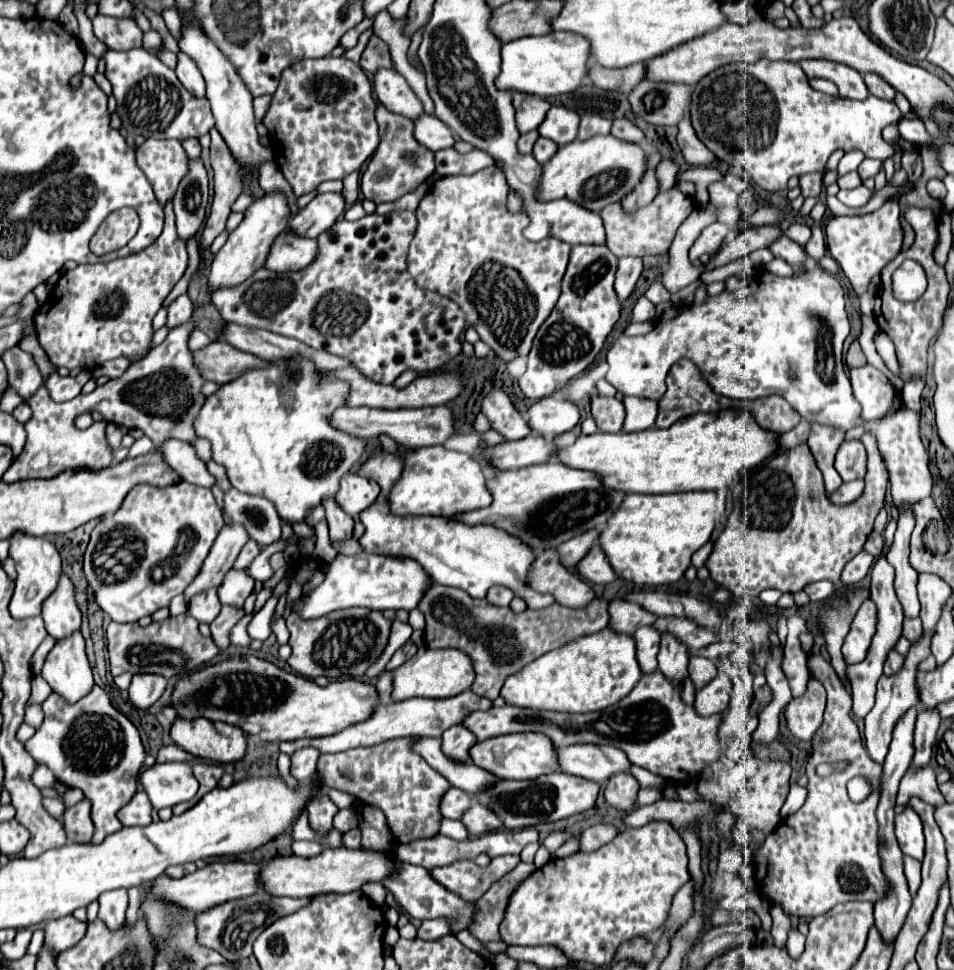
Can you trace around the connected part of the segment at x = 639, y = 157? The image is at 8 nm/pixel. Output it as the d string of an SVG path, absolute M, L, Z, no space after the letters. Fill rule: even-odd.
M595 135L587 141L571 141L569 145L559 147L559 151L543 165L543 177L539 183L539 199L571 199L595 213L599 213L605 205L617 203L641 181L641 173L645 173L645 149L639 145L621 141L613 135Z

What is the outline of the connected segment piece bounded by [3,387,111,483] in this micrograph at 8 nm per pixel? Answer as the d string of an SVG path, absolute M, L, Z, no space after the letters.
M41 387L29 401L29 407L33 411L31 419L25 423L27 431L27 443L21 453L13 461L13 465L5 471L3 481L5 483L15 483L21 479L49 479L55 477L57 473L65 469L73 469L73 457L81 457L85 461L85 453L89 453L89 459L93 457L107 457L111 465L111 445L105 435L107 425L91 425L87 431L79 431L73 427L73 419L81 413L79 409L79 397L67 403L53 403L47 389Z

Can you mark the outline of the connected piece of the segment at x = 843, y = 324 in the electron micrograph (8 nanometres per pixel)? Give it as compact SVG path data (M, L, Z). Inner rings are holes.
M810 259L805 271L795 277L777 277L763 269L749 275L737 291L709 295L701 305L679 305L677 317L655 323L653 331L643 337L621 335L607 353L609 371L605 379L623 395L659 401L665 395L665 375L669 367L677 359L689 357L719 395L743 401L781 395L805 421L833 425L843 431L863 427L869 435L875 435L875 421L871 425L871 421L861 419L861 405L853 397L845 373L843 341L847 335L849 319L845 313L845 291L831 273Z

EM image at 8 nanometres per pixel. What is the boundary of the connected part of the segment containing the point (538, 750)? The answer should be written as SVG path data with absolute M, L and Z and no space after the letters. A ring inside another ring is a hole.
M509 733L505 737L489 737L475 743L469 755L477 767L495 773L495 777L499 779L537 779L541 775L561 771L557 769L555 745L541 733Z

